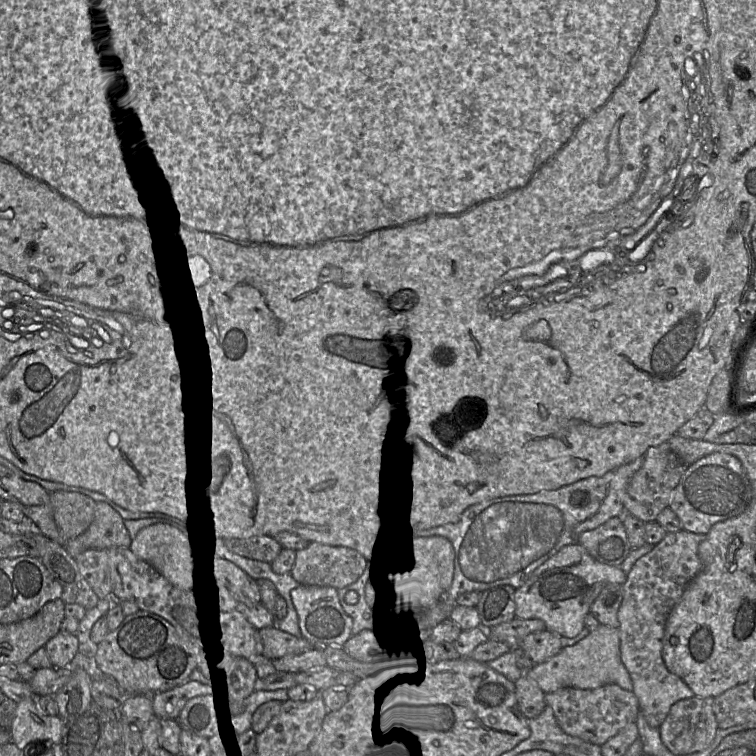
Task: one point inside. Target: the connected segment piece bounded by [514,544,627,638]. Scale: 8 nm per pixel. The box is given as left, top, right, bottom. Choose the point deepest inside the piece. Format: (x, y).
(560, 592)

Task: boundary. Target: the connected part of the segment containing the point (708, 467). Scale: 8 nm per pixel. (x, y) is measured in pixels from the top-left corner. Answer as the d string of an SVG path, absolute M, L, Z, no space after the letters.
M714 452L687 466L669 507L679 518L682 529L706 535L715 523L743 513L752 498L752 486L740 460L731 454Z

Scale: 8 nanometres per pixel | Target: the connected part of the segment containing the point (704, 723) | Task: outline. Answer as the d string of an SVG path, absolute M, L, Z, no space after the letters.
M693 697L674 703L659 727L663 744L675 755L705 750L713 742L719 729L713 710L713 697Z

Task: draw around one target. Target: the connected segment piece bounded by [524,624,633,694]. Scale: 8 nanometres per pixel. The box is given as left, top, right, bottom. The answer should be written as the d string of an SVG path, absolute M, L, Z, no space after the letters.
M601 624L579 642L564 647L550 659L533 665L524 675L536 682L545 694L564 687L594 689L606 684L616 684L628 691L633 689L630 674L620 657L619 630Z

